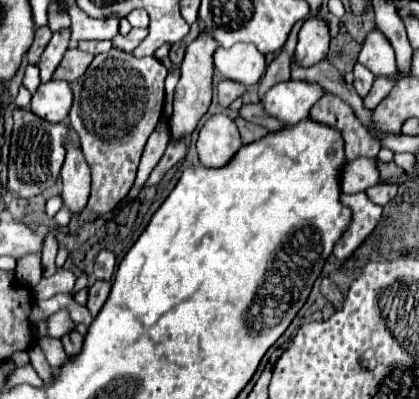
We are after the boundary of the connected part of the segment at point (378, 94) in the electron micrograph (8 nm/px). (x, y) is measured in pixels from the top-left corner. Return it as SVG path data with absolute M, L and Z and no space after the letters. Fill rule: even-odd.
M375 78L373 88L371 88L371 94L367 94L367 98L365 98L365 104L367 104L369 108L375 108L375 106L389 94L389 90L391 90L395 84L397 84L397 78L395 78L395 80L391 80L391 78Z

